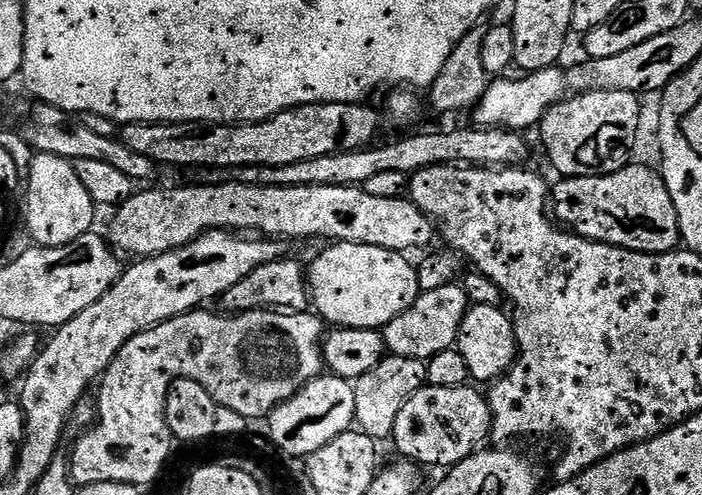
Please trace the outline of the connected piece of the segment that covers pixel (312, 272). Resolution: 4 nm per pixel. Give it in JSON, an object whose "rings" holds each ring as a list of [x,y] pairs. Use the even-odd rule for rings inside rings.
{"rings":[[[333,243],[307,269],[306,279],[310,300],[321,320],[329,325],[337,324],[344,330],[380,330],[399,320],[402,313],[420,297],[420,273],[415,263],[408,261],[403,252],[386,250],[382,246]]]}

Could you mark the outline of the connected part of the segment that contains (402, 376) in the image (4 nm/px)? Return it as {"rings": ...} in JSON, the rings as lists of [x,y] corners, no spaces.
{"rings":[[[385,355],[372,370],[354,380],[354,410],[359,431],[367,434],[371,440],[383,442],[391,437],[395,424],[404,415],[408,400],[420,388],[428,384],[428,365],[423,360]]]}

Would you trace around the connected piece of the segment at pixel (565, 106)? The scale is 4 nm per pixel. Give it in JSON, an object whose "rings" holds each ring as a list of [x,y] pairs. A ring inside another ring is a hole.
{"rings":[[[594,90],[590,92],[577,93],[565,98],[559,104],[554,105],[545,113],[542,121],[538,125],[538,132],[542,136],[543,144],[548,147],[548,156],[552,159],[552,164],[556,168],[561,168],[564,174],[581,174],[581,175],[610,175],[614,174],[616,171],[624,169],[630,165],[646,165],[650,167],[655,167],[659,165],[661,160],[661,150],[660,150],[660,138],[659,126],[660,126],[660,112],[657,108],[651,108],[651,110],[645,110],[642,101],[643,99],[634,93],[630,92],[620,92],[620,91],[604,91],[604,90]]]}

